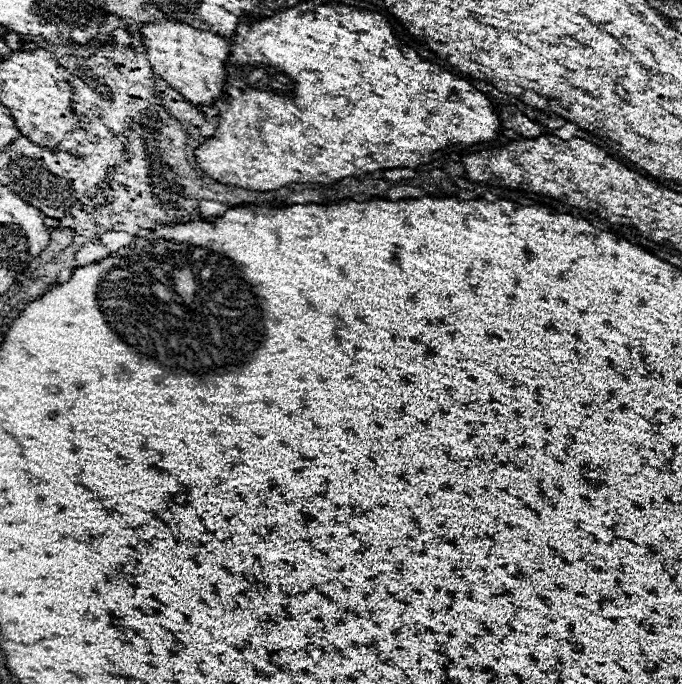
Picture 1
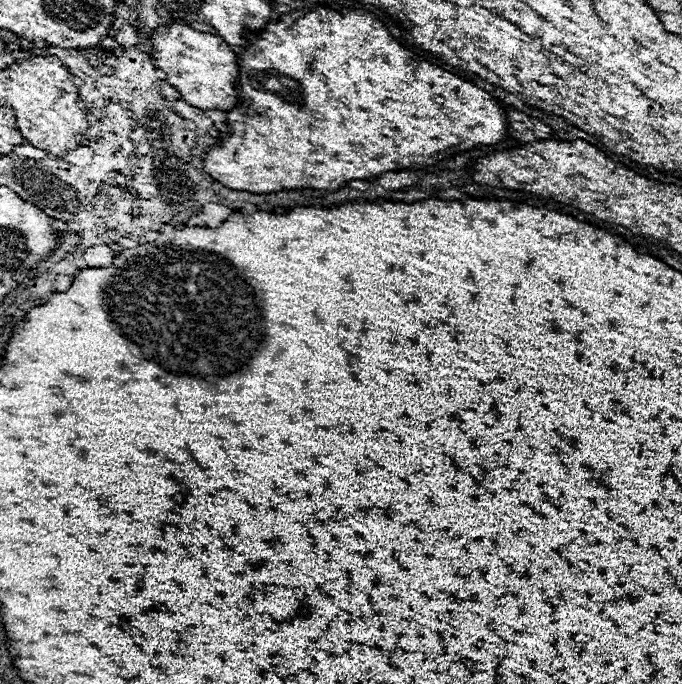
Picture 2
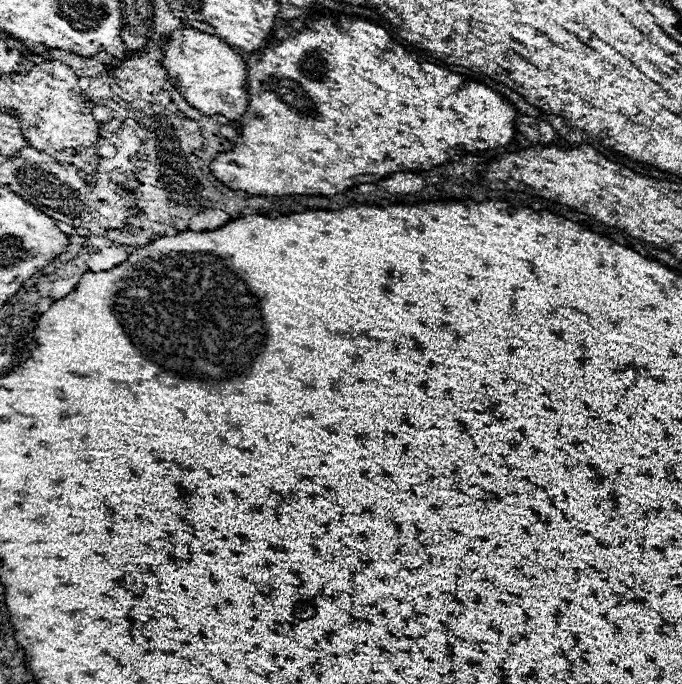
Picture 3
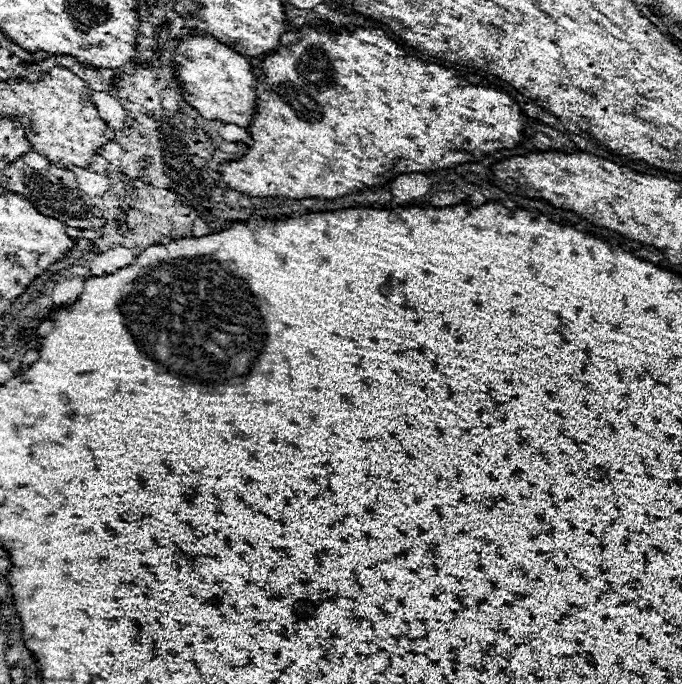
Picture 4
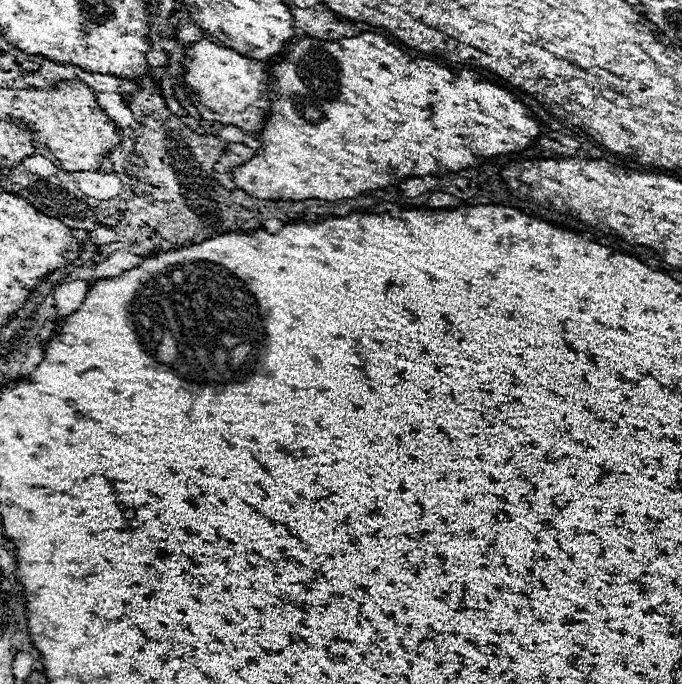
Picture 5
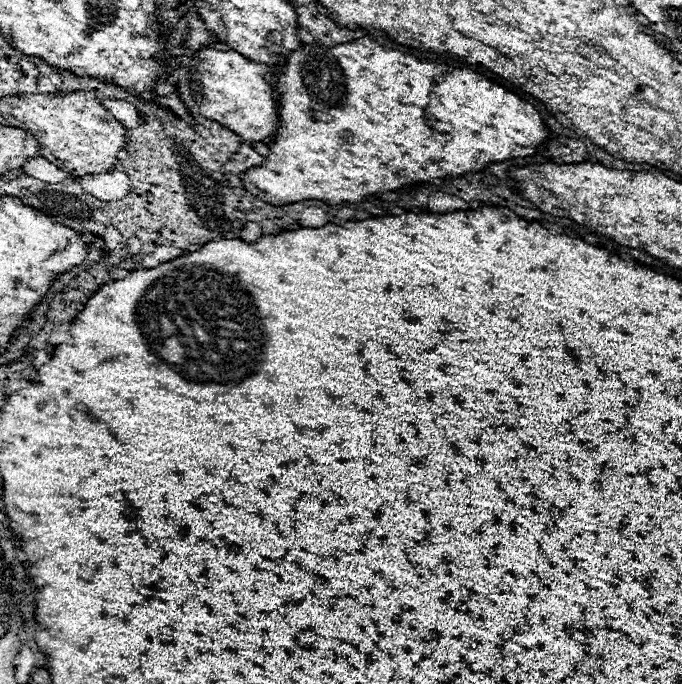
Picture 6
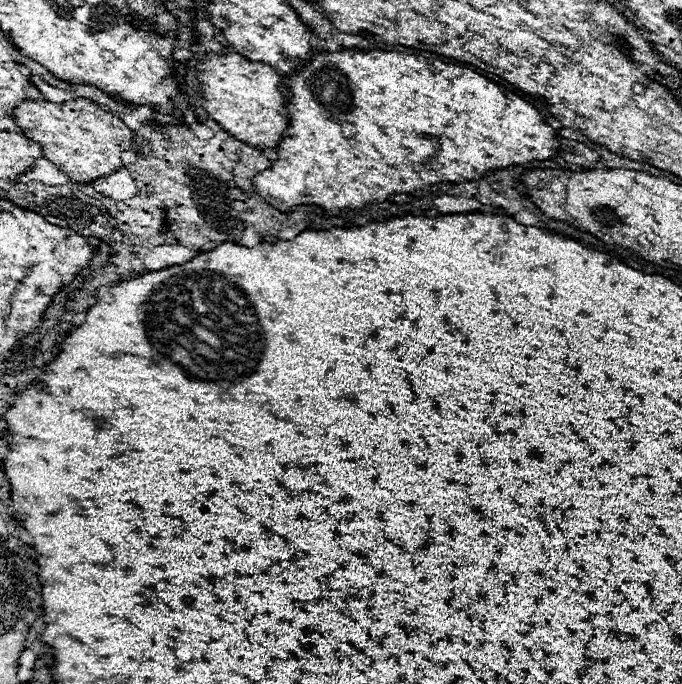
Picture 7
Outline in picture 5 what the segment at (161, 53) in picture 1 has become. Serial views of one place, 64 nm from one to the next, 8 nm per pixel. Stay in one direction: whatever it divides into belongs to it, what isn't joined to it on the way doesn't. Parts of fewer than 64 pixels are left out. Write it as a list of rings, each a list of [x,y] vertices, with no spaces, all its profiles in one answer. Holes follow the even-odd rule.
[[[206,38],[194,42],[184,54],[184,84],[188,100],[198,108],[204,120],[216,120],[222,124],[234,124],[250,134],[262,130],[264,112],[268,110],[266,96],[266,64],[250,60],[236,50],[222,48]]]

